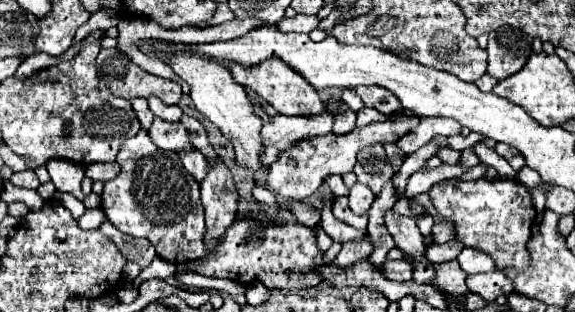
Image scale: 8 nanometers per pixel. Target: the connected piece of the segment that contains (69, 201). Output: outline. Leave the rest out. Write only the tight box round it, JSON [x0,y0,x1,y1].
[54,192,84,220]

